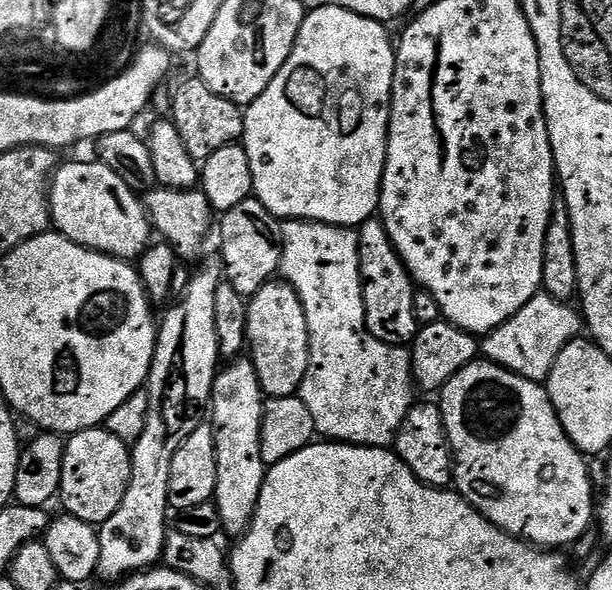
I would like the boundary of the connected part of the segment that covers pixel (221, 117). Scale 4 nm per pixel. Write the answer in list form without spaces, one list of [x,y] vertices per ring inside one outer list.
[[[199,78],[192,79],[178,86],[173,96],[171,119],[179,130],[179,138],[183,138],[183,146],[187,146],[187,154],[191,154],[193,160],[204,162],[215,150],[223,150],[223,146],[238,143],[244,137],[245,113],[242,105],[215,94]]]

